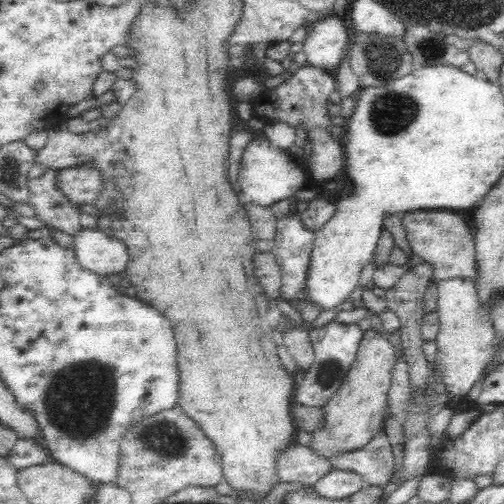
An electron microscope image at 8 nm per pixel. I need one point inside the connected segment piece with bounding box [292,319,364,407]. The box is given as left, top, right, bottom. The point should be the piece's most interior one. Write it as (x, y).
(336, 344)

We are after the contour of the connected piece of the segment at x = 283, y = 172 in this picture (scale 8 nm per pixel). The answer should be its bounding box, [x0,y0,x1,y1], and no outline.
[238,133,306,207]

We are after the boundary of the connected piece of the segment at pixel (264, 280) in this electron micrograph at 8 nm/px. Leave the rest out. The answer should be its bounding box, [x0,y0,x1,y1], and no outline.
[253,251,282,299]

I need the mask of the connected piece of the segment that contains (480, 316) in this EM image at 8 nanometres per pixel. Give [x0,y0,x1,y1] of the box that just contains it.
[434,275,495,396]

